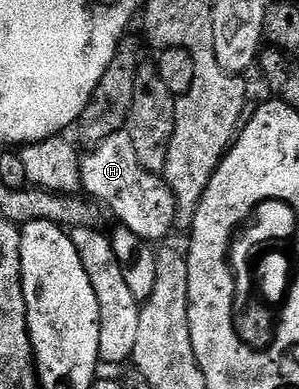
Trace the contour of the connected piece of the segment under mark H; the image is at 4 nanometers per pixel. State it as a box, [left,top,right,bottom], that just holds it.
[79,129,177,244]

